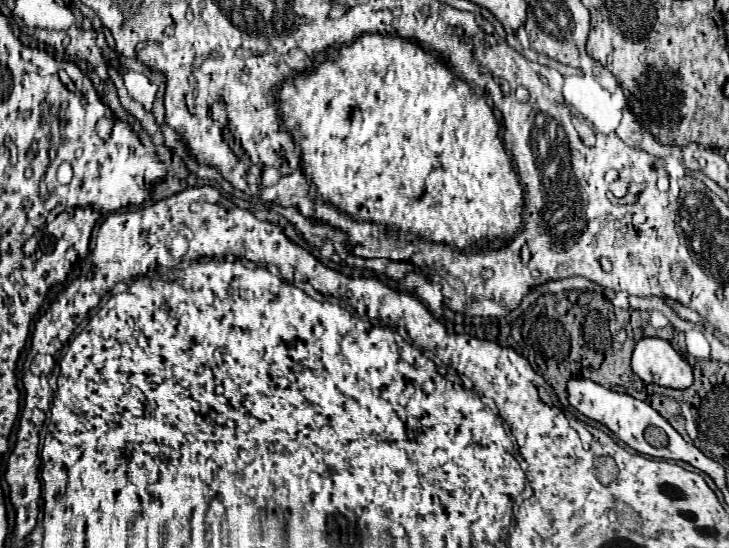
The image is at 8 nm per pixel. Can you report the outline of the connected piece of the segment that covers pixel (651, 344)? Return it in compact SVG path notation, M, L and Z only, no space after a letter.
M642 338L632 354L632 370L646 384L654 382L668 388L692 386L690 364L662 338Z

